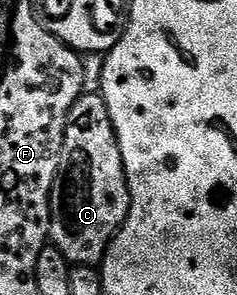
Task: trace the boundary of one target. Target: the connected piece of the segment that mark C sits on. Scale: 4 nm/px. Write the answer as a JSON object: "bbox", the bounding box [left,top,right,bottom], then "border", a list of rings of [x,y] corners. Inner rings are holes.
{"bbox":[49,91,131,266],"border":[[[86,91],[71,107],[61,166],[51,191],[51,227],[49,240],[66,257],[70,266],[100,266],[109,244],[129,217],[131,195],[129,181],[123,181],[123,155],[100,92]]]}

